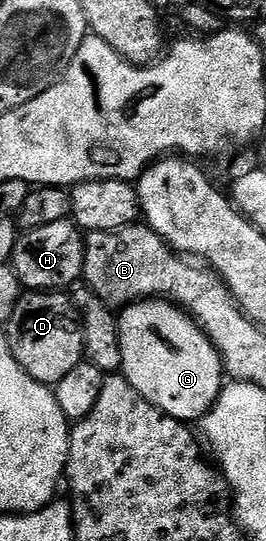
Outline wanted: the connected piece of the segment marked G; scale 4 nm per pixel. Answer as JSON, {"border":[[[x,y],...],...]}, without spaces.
{"border":[[[157,299],[137,301],[136,304],[127,305],[121,310],[118,330],[122,356],[121,376],[126,377],[128,383],[132,383],[132,387],[136,387],[136,391],[140,391],[144,399],[148,399],[148,403],[152,403],[168,416],[187,423],[201,422],[218,402],[218,396],[222,394],[224,370],[222,356],[218,354],[217,347],[210,341],[209,335],[196,324],[193,317],[186,310],[179,309],[168,301]]]}

